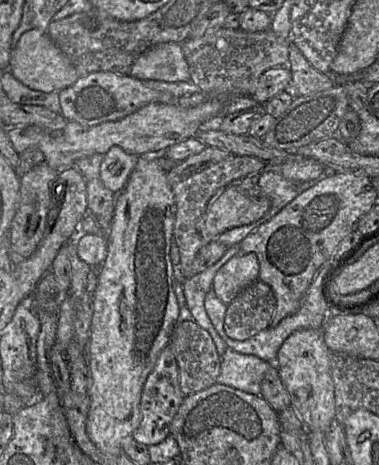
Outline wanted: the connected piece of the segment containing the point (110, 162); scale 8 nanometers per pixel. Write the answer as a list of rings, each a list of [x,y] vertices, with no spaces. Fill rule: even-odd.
[[[113,146],[104,155],[99,178],[104,186],[114,193],[125,187],[139,156],[126,153],[121,147]]]

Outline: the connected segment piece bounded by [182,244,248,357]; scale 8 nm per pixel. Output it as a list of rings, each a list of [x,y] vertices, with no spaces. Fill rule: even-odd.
[[[236,244],[230,248],[228,248],[228,250],[226,251],[226,253],[216,262],[214,263],[212,266],[208,267],[207,269],[205,269],[204,271],[193,275],[192,277],[184,280],[184,283],[182,283],[182,287],[183,287],[183,293],[184,293],[184,297],[185,297],[185,301],[186,301],[186,306],[189,309],[189,311],[191,312],[194,321],[204,330],[206,330],[211,338],[213,339],[217,352],[219,354],[219,356],[221,357],[225,351],[227,350],[228,346],[227,344],[224,342],[224,340],[219,336],[219,334],[217,333],[217,331],[215,330],[215,328],[213,327],[206,311],[204,308],[204,299],[206,294],[208,293],[208,291],[212,288],[212,282],[214,279],[215,274],[217,273],[217,271],[233,256],[239,255],[239,254],[248,254],[248,253],[242,253],[241,249],[240,249],[240,244]]]

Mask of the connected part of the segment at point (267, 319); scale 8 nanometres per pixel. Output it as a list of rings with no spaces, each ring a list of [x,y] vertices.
[[[257,280],[246,286],[227,306],[224,330],[233,340],[247,340],[270,326],[276,307],[272,288]]]

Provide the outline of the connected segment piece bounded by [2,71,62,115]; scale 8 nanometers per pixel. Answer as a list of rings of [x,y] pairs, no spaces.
[[[10,71],[2,75],[2,87],[6,95],[15,103],[24,105],[44,106],[61,115],[59,92],[45,93],[32,90],[17,80]]]

